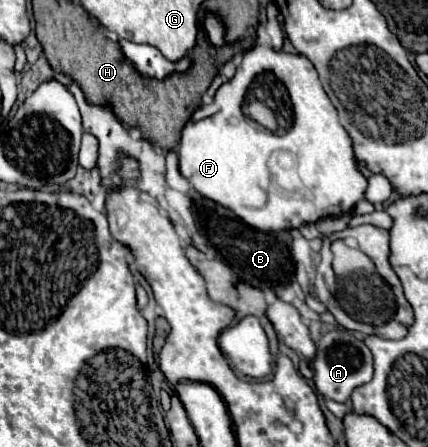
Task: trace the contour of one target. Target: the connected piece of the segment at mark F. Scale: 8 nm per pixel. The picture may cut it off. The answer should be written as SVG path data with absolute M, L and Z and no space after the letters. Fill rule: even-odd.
M256 45L254 49L246 51L242 65L236 69L236 75L220 87L218 95L230 95L230 107L224 105L218 107L218 111L214 111L208 117L190 119L182 129L182 139L178 147L178 171L182 173L184 179L192 183L192 187L200 195L230 209L250 227L266 233L298 229L304 223L316 223L324 217L340 217L344 213L350 213L354 205L360 199L364 199L368 179L358 169L358 159L354 159L350 133L340 125L338 111L334 111L334 105L330 103L310 59L306 59L304 55L292 55L292 53L276 51L272 47ZM256 79L262 79L264 101L270 101L274 117L278 121L276 131L262 127L254 119L246 119L242 113L244 97ZM280 149L290 151L292 155L298 157L300 185L294 187L294 191L286 191L272 183L268 161L272 153Z

